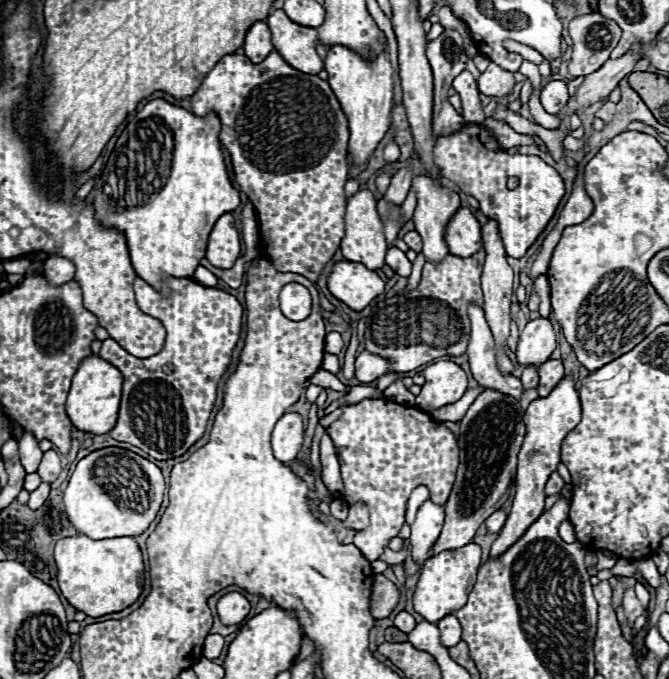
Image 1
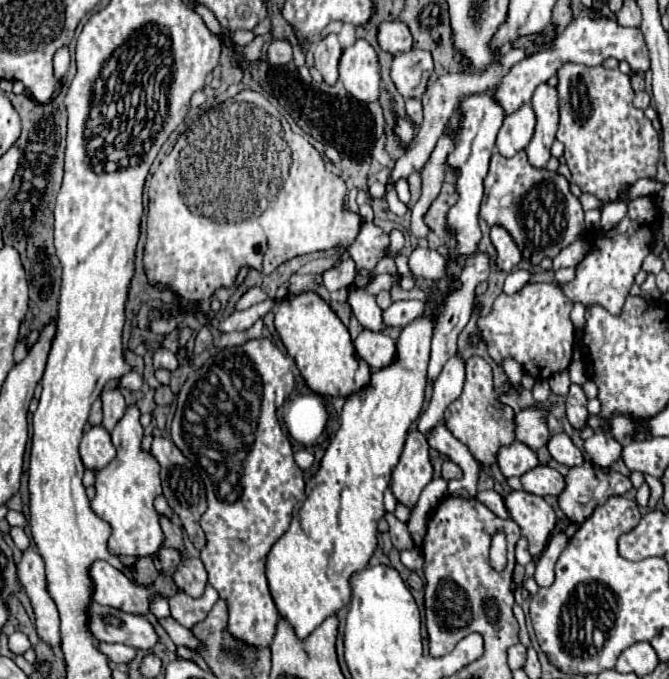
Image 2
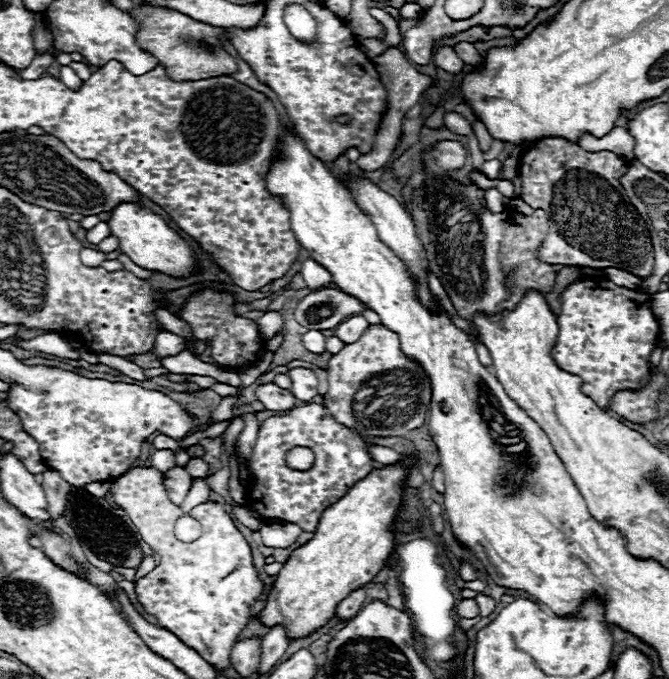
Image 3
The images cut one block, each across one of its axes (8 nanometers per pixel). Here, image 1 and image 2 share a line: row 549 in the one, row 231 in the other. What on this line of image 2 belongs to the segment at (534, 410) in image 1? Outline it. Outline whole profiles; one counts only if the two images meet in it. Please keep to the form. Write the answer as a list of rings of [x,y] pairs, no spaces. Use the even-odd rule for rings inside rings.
[[[494,226],[490,232],[490,238],[498,250],[498,260],[496,260],[498,268],[502,272],[510,272],[522,260],[522,254],[520,254],[514,238],[510,238],[510,234],[506,234],[506,230],[502,230],[502,226]]]

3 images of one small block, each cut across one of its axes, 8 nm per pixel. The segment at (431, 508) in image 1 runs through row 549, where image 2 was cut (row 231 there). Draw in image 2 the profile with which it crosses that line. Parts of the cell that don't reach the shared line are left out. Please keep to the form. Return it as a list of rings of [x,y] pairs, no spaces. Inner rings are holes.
[[[442,134],[442,138],[438,140],[436,148],[430,154],[430,158],[426,160],[424,168],[420,170],[422,192],[420,192],[418,202],[412,206],[412,226],[410,226],[410,230],[416,238],[426,238],[430,232],[430,228],[424,222],[424,216],[426,216],[430,204],[434,202],[434,198],[438,198],[438,190],[442,188],[442,178],[450,170],[446,166],[446,158],[450,156],[450,150],[454,150],[454,138],[450,138],[450,134]]]

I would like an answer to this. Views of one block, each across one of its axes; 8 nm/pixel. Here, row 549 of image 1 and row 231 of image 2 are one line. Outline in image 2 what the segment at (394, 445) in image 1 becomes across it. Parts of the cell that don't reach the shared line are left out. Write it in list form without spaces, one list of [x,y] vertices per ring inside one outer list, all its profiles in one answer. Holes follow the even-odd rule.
[[[362,224],[356,240],[348,248],[348,254],[356,264],[356,272],[372,272],[376,264],[386,256],[388,244],[390,238],[382,228],[378,228],[376,224]]]

